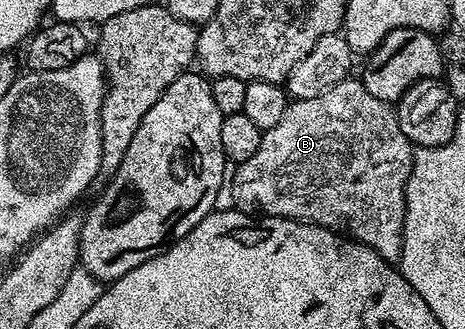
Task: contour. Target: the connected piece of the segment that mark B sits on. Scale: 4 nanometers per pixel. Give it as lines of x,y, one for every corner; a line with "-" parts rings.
348,79
337,83
325,95
317,99
305,99
304,101
292,100
288,104
285,116
277,122
277,127
266,130
261,139
261,147
245,163
241,163
234,170
235,177
230,178
230,183
236,202
243,207
256,205
262,212
269,217
288,217
291,221
304,221
310,225
320,225
326,229
331,229
337,234
346,235
363,245
368,245
381,259
395,263
398,262
401,251
403,250
403,224
405,223
405,191
407,190
407,180
411,174
411,159
413,156
413,146
410,139
401,131
398,112
393,108
392,102
376,99
365,91
362,80

